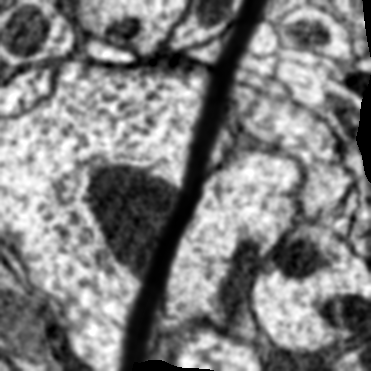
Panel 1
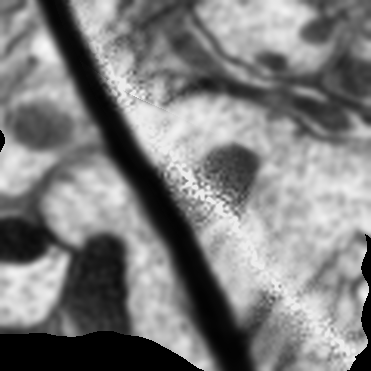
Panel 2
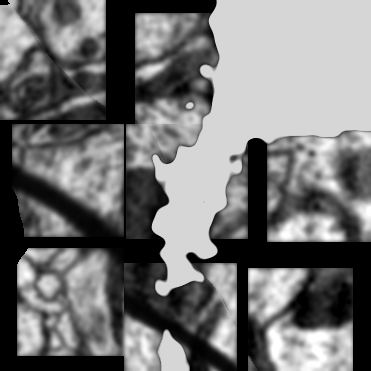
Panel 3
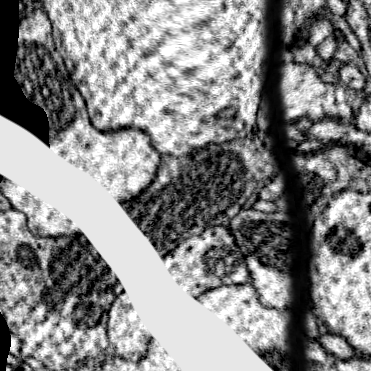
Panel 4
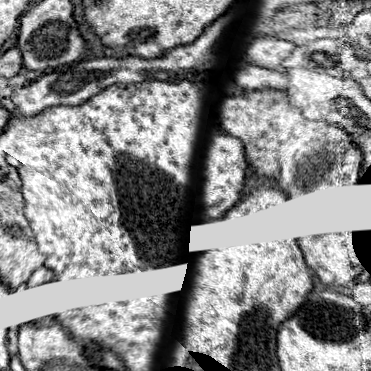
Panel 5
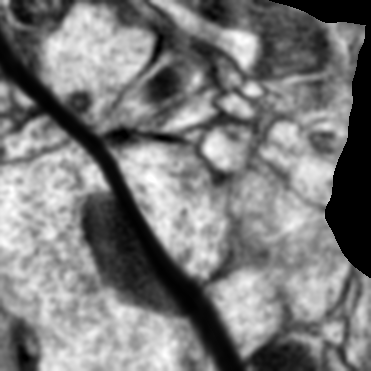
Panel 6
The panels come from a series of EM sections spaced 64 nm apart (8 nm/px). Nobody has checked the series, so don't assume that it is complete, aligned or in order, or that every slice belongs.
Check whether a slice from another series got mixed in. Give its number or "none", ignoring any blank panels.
4

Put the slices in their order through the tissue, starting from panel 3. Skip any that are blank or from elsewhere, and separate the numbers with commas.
3, 2, 5, 6, 1

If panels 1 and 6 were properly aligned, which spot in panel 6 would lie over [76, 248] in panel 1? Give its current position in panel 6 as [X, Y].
[63, 274]

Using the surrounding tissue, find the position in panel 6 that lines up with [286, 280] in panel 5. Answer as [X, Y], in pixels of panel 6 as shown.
[249, 327]

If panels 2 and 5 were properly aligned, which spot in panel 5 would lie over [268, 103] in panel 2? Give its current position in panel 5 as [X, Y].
[132, 83]

